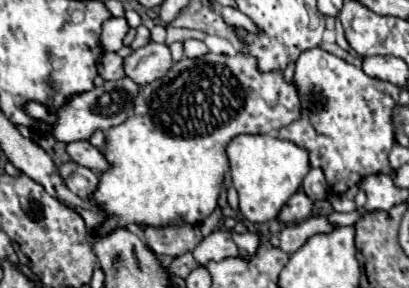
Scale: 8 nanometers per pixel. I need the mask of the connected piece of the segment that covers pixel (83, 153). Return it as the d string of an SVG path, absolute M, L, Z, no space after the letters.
M78 140L78 142L66 144L66 152L74 162L78 162L80 166L86 166L94 172L104 172L108 168L108 162L104 162L102 152L94 146L90 146L88 140Z

